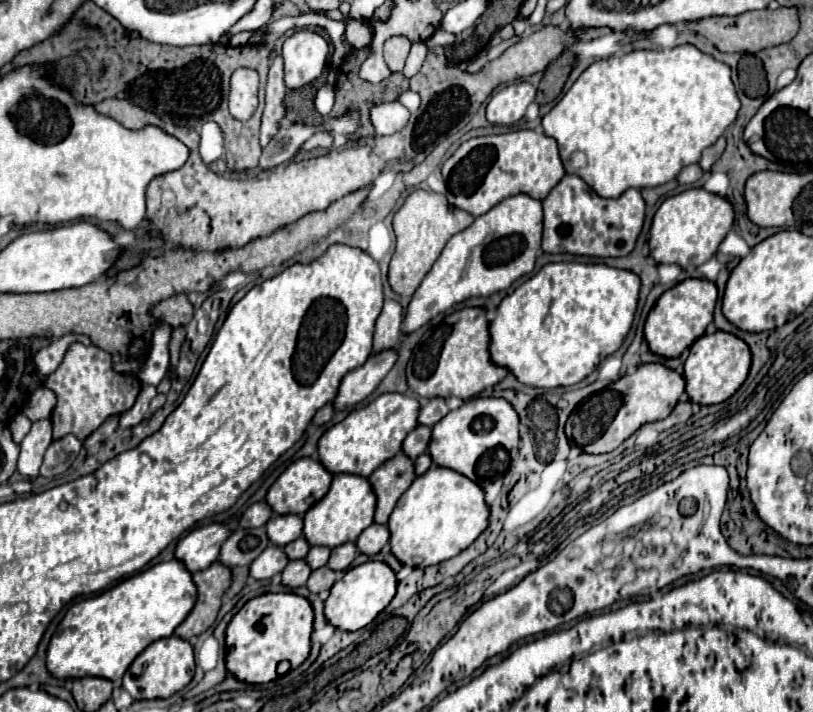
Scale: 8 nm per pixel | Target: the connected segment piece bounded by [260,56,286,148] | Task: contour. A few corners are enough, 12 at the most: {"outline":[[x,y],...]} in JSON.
{"outline":[[282,58],[272,60],[266,84],[260,146],[284,118]]}

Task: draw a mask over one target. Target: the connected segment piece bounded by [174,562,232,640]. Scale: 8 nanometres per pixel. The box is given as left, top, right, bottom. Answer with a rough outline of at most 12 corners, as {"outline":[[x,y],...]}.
{"outline":[[214,562],[194,572],[198,602],[174,630],[184,640],[216,622],[232,570]]}

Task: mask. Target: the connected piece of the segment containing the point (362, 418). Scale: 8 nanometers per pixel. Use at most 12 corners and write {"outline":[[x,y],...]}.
{"outline":[[388,392],[324,432],[320,462],[368,478],[402,450],[420,404]]}

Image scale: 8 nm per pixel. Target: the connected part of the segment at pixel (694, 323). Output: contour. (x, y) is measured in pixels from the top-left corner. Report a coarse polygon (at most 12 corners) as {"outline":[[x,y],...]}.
{"outline":[[688,278],[650,310],[644,336],[680,356],[712,322],[716,284]]}

